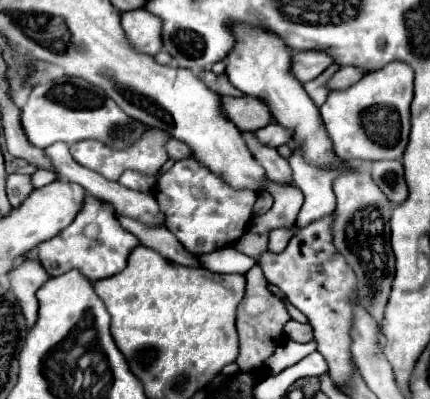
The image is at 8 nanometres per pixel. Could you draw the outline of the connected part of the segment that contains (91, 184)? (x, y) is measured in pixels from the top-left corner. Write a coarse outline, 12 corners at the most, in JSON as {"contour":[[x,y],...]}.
{"contour":[[68,144],[44,154],[68,182],[114,204],[116,214],[142,224],[164,226],[150,194],[108,182],[80,166]]}

